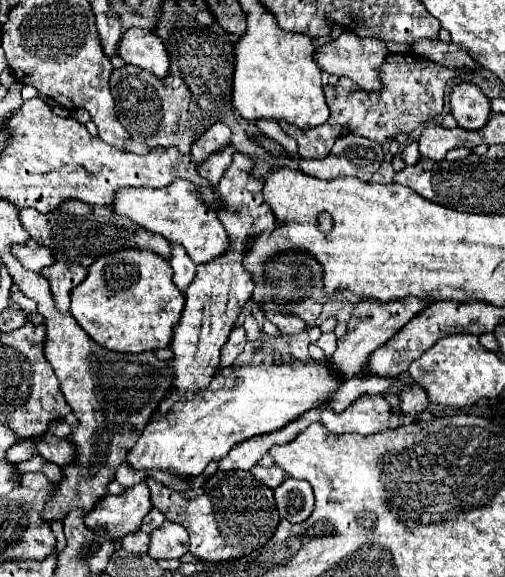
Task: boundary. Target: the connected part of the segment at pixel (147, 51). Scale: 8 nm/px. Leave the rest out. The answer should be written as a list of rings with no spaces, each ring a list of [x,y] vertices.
[[[126,29],[118,45],[118,55],[124,59],[124,63],[148,69],[156,77],[166,77],[168,73],[168,53],[162,41],[150,29]]]

